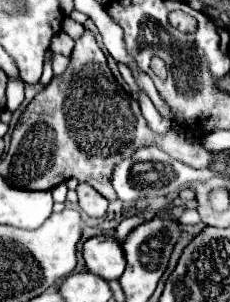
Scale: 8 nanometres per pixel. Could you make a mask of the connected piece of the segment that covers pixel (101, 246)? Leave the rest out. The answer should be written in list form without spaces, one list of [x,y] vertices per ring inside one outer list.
[[[98,235],[88,239],[84,243],[82,257],[86,261],[88,271],[104,277],[106,281],[120,279],[126,267],[122,245],[110,235]]]

